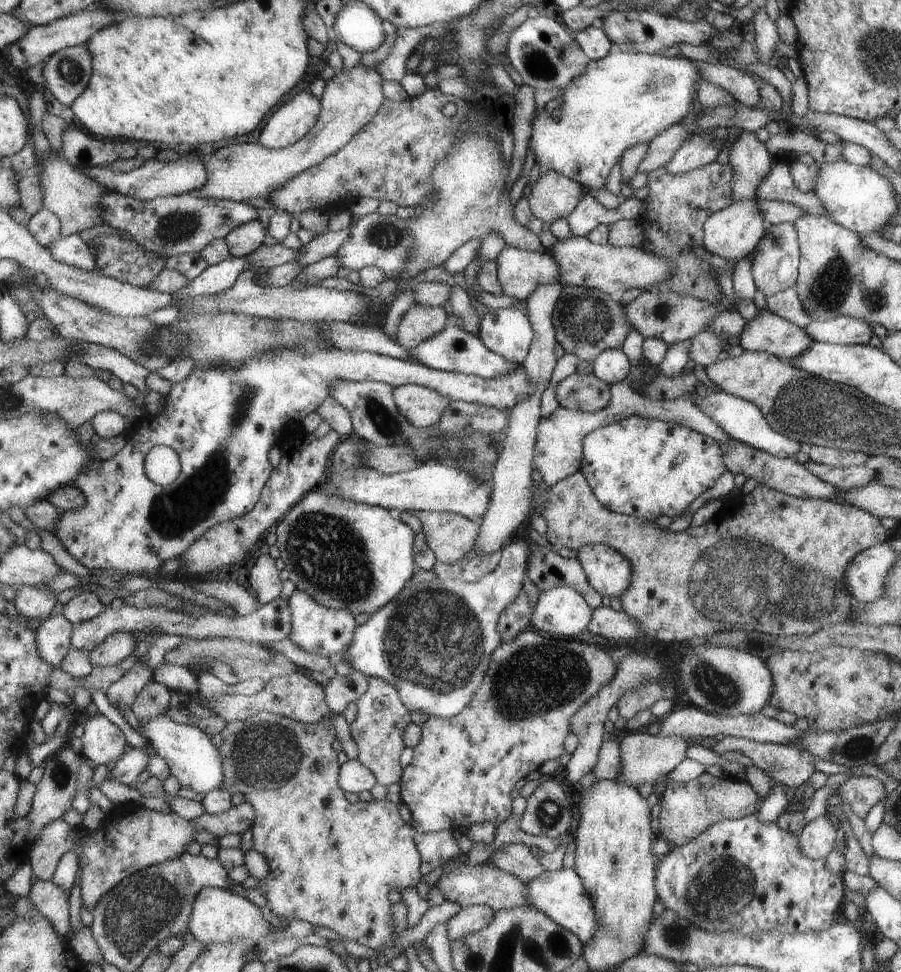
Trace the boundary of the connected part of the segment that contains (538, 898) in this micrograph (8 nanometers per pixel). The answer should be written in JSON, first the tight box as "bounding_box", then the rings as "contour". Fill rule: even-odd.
{"bounding_box":[524,867,600,942],"contour":[[[563,867],[556,871],[543,871],[537,878],[524,884],[528,884],[529,906],[544,912],[558,925],[576,934],[580,941],[589,942],[600,930],[600,922],[594,912],[594,901],[573,868]]]}

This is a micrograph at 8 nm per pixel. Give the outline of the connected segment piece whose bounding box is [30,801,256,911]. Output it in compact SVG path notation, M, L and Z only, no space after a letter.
M246 801L234 808L231 807L227 812L218 815L205 813L198 819L190 821L174 812L163 814L139 805L139 808L130 808L130 812L122 820L108 821L95 832L90 832L86 828L76 829L61 819L50 824L34 842L30 860L39 879L51 880L62 858L68 852L76 853L80 858L80 868L83 869L81 888L84 908L94 911L106 894L117 888L127 877L182 855L189 843L195 840L195 832L206 830L218 838L231 833L240 835L252 827L255 817L255 809Z

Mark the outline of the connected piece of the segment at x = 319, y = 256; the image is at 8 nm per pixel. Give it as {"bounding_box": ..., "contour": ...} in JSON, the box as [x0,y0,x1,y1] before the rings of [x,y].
{"bounding_box":[297,228,351,267],"contour":[[[351,228],[340,232],[329,231],[327,234],[317,235],[311,242],[300,248],[297,264],[304,267],[319,262],[324,258],[336,255],[336,252],[343,246],[351,236]]]}

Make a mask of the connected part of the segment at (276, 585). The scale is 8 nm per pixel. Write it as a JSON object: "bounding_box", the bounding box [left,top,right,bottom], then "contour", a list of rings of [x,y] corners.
{"bounding_box":[250,554,283,605],"contour":[[[269,554],[260,555],[252,568],[250,582],[258,594],[257,600],[260,605],[269,604],[281,596],[283,583],[279,578],[279,571],[272,556]]]}

